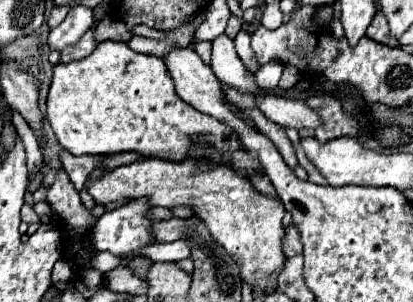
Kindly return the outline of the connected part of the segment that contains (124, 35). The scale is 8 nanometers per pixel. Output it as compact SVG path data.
M106 17L102 21L96 23L94 27L94 41L96 43L102 43L102 41L128 41L132 37L132 33L126 29L126 25L120 21L120 19L112 19L112 17Z

